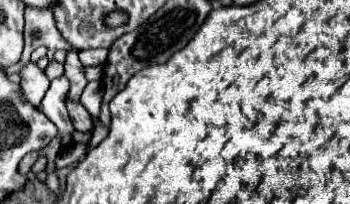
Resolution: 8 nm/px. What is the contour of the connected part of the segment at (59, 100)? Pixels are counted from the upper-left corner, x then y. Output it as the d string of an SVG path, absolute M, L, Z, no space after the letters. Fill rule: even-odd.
M66 75L56 77L52 81L48 93L44 95L42 107L40 107L44 111L44 115L58 127L58 133L62 137L62 149L72 143L72 133L74 133L74 125L72 125L72 121L68 117L68 111L64 107L68 87L70 87L70 83L68 83Z

